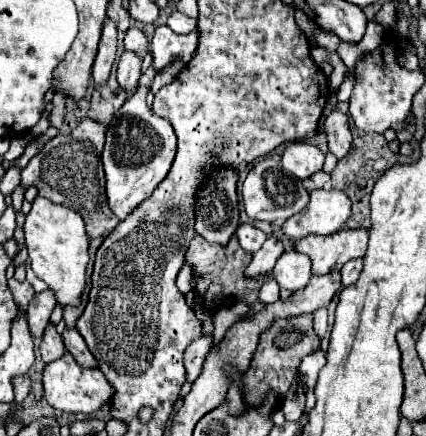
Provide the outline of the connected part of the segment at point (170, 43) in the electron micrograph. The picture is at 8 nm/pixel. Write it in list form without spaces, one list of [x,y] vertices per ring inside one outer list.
[[[162,25],[156,29],[150,51],[152,51],[152,65],[156,71],[162,69],[162,65],[158,65],[158,61],[174,63],[174,55],[176,59],[188,63],[194,55],[198,47],[198,33],[188,33],[188,35],[178,35],[174,33],[170,27]]]

